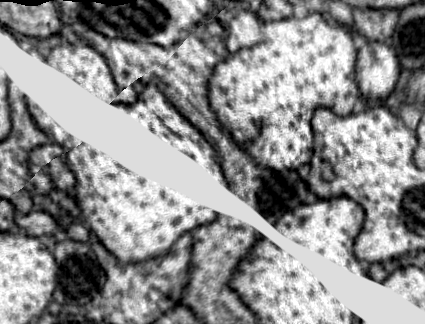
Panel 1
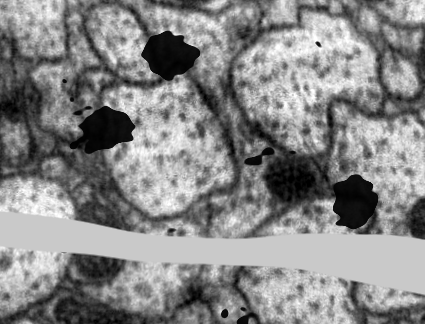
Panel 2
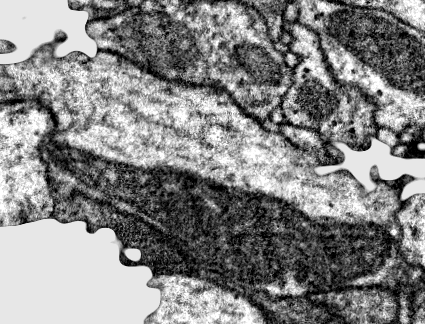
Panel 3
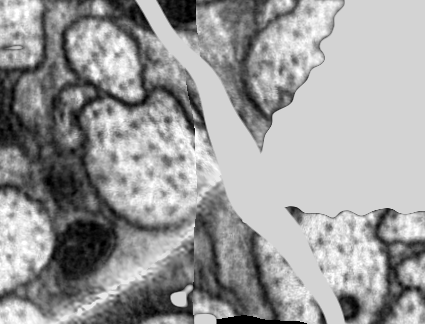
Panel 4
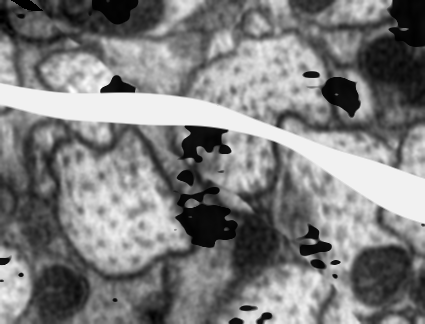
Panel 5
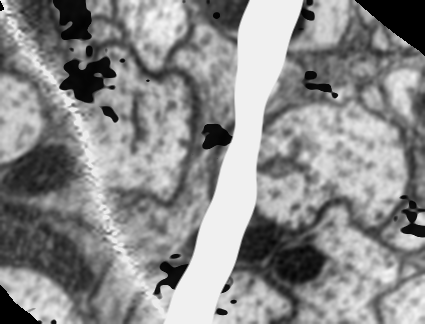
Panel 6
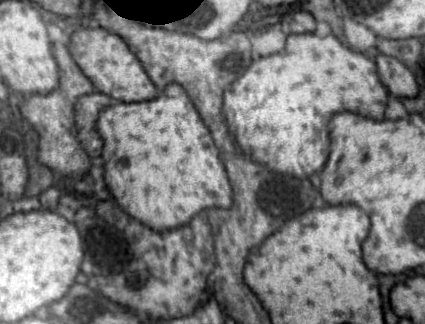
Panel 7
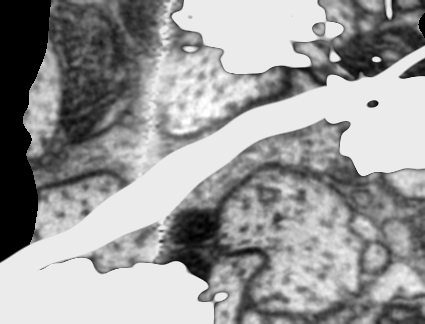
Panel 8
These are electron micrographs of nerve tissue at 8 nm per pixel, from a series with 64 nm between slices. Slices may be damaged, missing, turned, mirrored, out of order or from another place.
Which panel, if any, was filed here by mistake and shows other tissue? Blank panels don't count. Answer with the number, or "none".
3

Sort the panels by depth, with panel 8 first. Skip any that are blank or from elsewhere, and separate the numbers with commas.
8, 6, 4, 5, 1, 2, 7

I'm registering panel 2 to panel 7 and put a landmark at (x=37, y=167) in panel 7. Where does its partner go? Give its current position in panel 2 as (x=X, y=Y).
(x=36, y=132)

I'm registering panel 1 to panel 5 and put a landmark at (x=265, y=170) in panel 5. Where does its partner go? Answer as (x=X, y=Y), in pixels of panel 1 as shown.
(x=304, y=149)

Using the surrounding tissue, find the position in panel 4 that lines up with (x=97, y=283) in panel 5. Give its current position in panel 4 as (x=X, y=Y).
(x=127, y=235)

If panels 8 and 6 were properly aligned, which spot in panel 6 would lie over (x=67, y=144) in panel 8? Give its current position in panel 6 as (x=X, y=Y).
(x=93, y=302)

